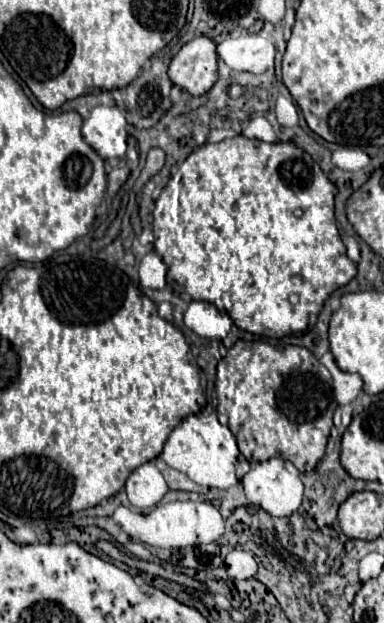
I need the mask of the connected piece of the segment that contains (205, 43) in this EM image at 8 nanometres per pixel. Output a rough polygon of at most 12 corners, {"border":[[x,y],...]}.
{"border":[[210,38],[186,42],[168,66],[172,84],[192,96],[218,80]]}

